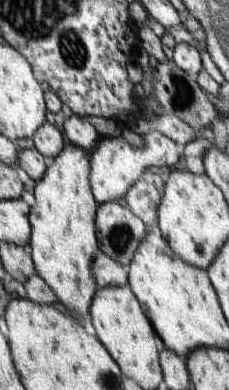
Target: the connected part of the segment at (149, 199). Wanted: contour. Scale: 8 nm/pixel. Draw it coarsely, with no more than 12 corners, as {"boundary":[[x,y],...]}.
{"boundary":[[140,178],[124,195],[128,208],[146,225],[157,224],[161,197]]}

